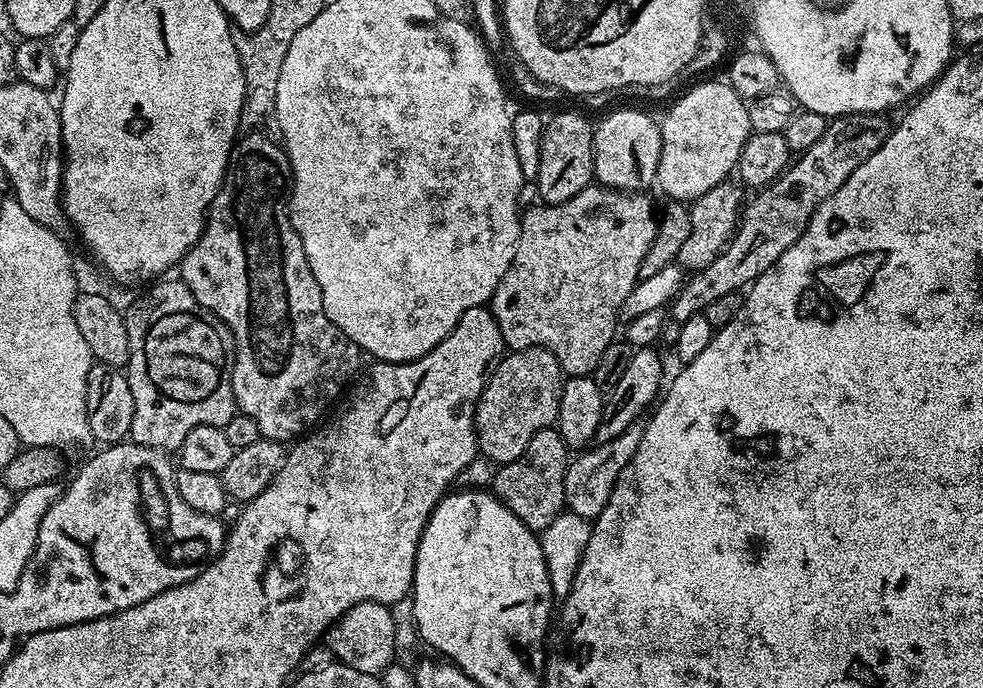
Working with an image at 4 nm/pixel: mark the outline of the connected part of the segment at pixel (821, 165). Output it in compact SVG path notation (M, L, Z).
M877 113L835 117L810 150L801 153L779 179L749 199L727 247L710 266L693 273L679 294L673 297L668 310L671 321L673 318L676 324L686 322L692 315L701 313L710 302L751 285L768 270L805 232L818 206L885 141L890 131L890 124L885 120Z

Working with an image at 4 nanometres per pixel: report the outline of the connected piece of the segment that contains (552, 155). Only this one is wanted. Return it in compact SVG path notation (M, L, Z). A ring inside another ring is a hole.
M560 112L544 125L540 136L540 165L534 187L540 191L540 200L546 204L561 204L593 183L592 133L593 125L588 125L584 116L576 112Z

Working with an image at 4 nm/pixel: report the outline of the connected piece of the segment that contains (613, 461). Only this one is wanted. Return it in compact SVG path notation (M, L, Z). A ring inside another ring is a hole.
M631 424L618 438L610 438L610 442L596 444L581 451L580 456L571 461L564 475L564 502L567 511L578 514L582 518L595 521L602 514L622 470L634 458L634 450L638 450L638 442L642 442L644 424Z

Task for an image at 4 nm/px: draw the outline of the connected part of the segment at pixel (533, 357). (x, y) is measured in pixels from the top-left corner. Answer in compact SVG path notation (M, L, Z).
M518 348L509 351L500 363L492 369L484 394L474 406L474 435L476 446L481 457L491 460L496 466L514 462L530 446L530 438L538 434L538 430L555 425L558 418L558 406L562 402L562 390L566 374L560 369L558 358L545 348Z

